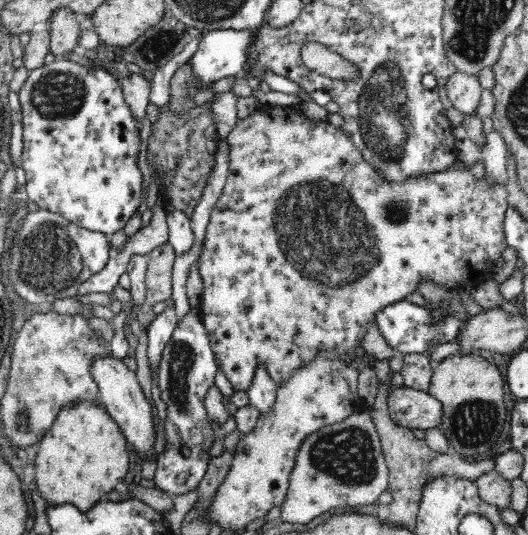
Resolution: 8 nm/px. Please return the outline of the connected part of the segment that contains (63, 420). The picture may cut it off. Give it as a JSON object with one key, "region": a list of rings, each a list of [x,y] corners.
{"region":[[[78,400],[66,404],[43,436],[36,456],[36,482],[48,504],[72,504],[88,512],[107,493],[120,488],[128,472],[126,435],[102,404]]]}

